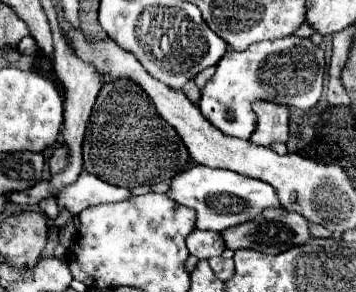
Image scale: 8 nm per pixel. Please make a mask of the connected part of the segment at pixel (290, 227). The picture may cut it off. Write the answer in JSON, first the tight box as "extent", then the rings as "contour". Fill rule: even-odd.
{"extent":[221,207,311,255],"contour":[[[283,207],[263,209],[253,221],[229,227],[221,235],[225,239],[225,247],[231,249],[231,251],[237,251],[237,249],[255,249],[255,251],[269,253],[269,255],[287,251],[289,247],[299,245],[299,243],[307,243],[307,239],[311,239],[307,219],[303,219],[303,215],[299,215],[299,213],[287,211]]]}

